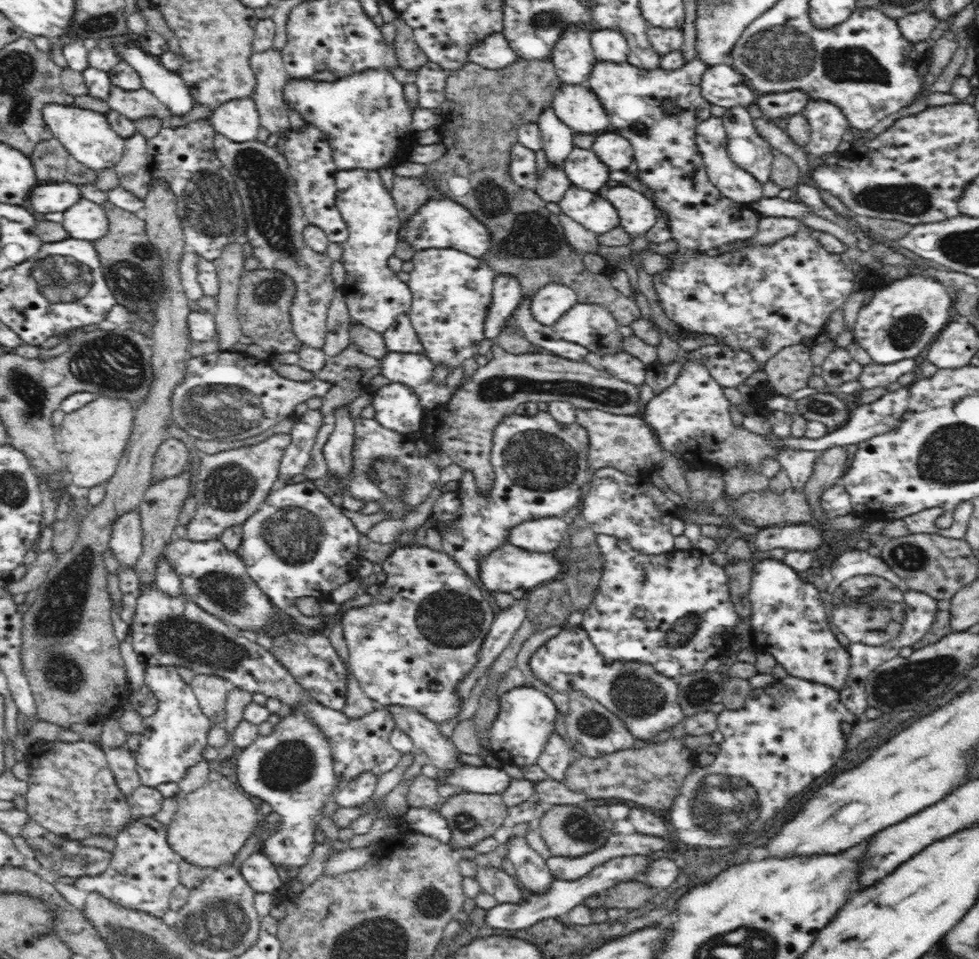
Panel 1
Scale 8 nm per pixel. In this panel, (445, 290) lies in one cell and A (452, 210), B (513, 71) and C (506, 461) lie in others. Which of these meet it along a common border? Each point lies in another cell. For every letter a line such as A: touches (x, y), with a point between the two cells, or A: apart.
A: touches (450, 246)
B: touches (488, 266)
C: apart

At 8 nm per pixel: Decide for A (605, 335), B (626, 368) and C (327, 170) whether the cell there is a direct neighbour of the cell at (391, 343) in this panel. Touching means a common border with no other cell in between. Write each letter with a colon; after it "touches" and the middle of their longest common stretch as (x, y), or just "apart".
A: apart
B: apart
C: apart

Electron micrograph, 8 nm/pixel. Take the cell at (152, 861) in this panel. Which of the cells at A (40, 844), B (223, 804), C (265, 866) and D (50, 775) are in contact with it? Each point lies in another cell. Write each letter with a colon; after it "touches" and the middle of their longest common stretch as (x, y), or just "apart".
A: touches (96, 873)
B: touches (169, 846)
C: apart
D: touches (123, 829)

